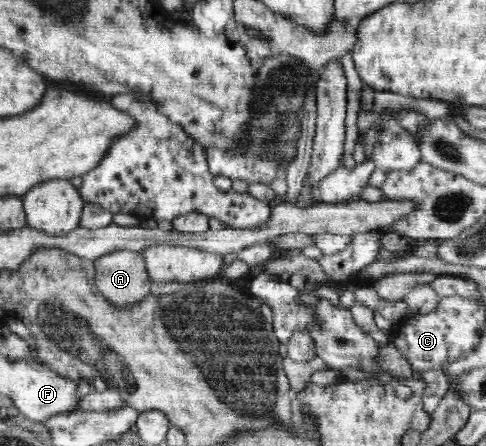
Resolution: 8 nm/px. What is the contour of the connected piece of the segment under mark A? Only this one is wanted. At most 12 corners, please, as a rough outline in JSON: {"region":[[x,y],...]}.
{"region":[[140,252],[95,261],[95,285],[110,304],[140,303],[153,284]]}

